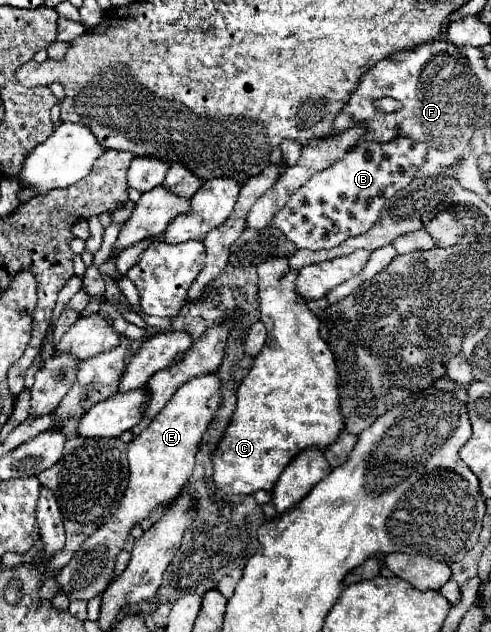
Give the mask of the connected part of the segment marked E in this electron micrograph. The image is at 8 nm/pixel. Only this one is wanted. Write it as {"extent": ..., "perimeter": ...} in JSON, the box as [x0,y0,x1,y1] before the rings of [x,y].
{"extent":[56,373,220,601],"perimeter":[[[216,373],[200,375],[198,379],[190,379],[178,389],[178,395],[170,399],[170,403],[152,419],[150,427],[146,427],[138,437],[128,443],[128,463],[130,463],[130,481],[124,493],[124,499],[118,505],[118,511],[102,525],[86,543],[74,559],[56,573],[58,591],[68,595],[70,601],[90,601],[100,595],[108,587],[108,577],[114,573],[116,555],[124,549],[130,531],[136,523],[142,523],[150,517],[152,511],[164,509],[170,505],[188,483],[194,469],[194,455],[198,451],[200,439],[212,421],[216,409],[220,405],[220,381]]]}

